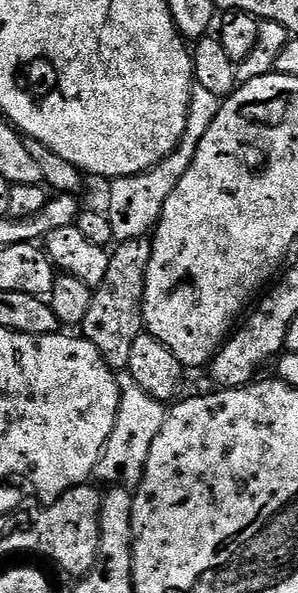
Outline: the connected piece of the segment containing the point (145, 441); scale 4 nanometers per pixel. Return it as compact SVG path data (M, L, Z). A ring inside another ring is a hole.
M117 372L116 382L120 388L118 415L114 419L114 431L110 431L104 454L96 464L94 477L104 487L135 490L142 483L146 459L150 459L150 447L154 447L154 439L158 439L158 431L162 431L162 423L166 423L168 409L165 402L146 395L146 391L138 387L138 379L134 379L131 373Z

